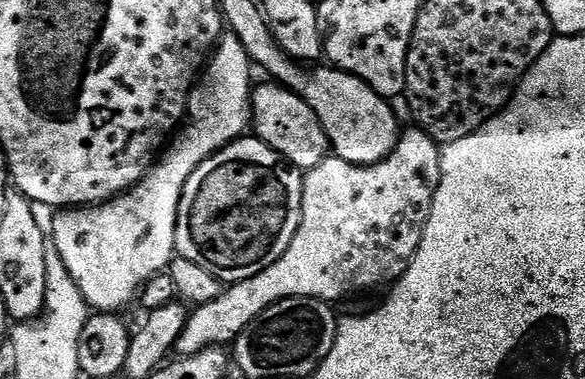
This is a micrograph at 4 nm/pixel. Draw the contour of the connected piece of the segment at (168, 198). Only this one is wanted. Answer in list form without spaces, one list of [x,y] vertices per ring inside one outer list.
[[[224,36],[215,46],[205,72],[191,90],[185,124],[178,130],[174,140],[162,150],[161,156],[148,169],[147,174],[132,189],[120,193],[112,200],[86,207],[63,207],[56,212],[51,237],[57,243],[57,251],[61,251],[61,259],[65,259],[65,267],[69,267],[69,275],[73,275],[77,287],[81,287],[92,310],[102,311],[104,314],[121,311],[119,309],[125,308],[134,297],[136,300],[137,294],[147,282],[153,280],[158,273],[164,272],[175,260],[175,232],[179,214],[177,207],[181,203],[185,183],[189,183],[189,175],[193,175],[193,171],[197,171],[197,167],[205,163],[205,159],[209,159],[219,149],[224,149],[230,141],[238,141],[248,132],[253,92],[251,69],[253,70],[253,63],[248,59],[245,47],[241,47],[236,37]]]

